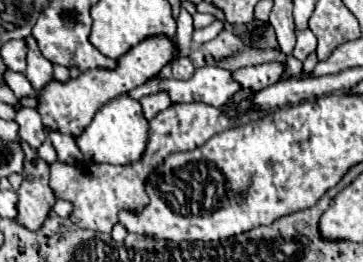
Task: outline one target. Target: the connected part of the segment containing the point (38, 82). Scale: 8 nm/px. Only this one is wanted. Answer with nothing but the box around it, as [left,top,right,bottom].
[26,35,54,91]

